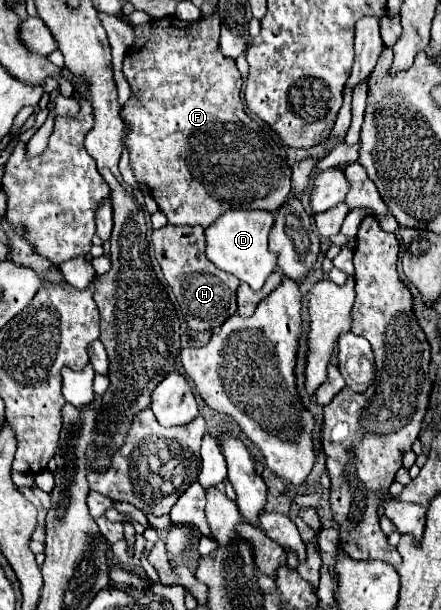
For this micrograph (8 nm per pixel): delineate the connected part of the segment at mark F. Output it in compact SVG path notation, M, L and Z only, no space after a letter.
M210 16L210 18L202 18L196 22L184 22L180 18L162 18L162 20L150 20L148 24L142 26L134 26L136 32L136 40L134 46L130 48L130 54L124 56L124 76L130 82L134 96L126 102L126 120L132 124L132 132L128 136L128 146L130 146L130 166L132 172L136 176L136 180L140 184L150 186L150 194L156 200L158 208L166 214L170 224L176 226L210 226L218 216L222 216L226 210L268 210L268 212L276 212L276 208L280 208L280 204L288 202L288 196L292 192L292 166L288 162L286 150L288 146L280 140L280 136L276 136L276 132L272 132L272 128L268 128L268 124L264 122L256 122L252 120L246 112L244 112L244 104L240 102L240 88L242 88L242 76L236 68L236 62L232 62L230 58L222 56L220 48L218 48L218 38L220 38L220 18L218 16Z

